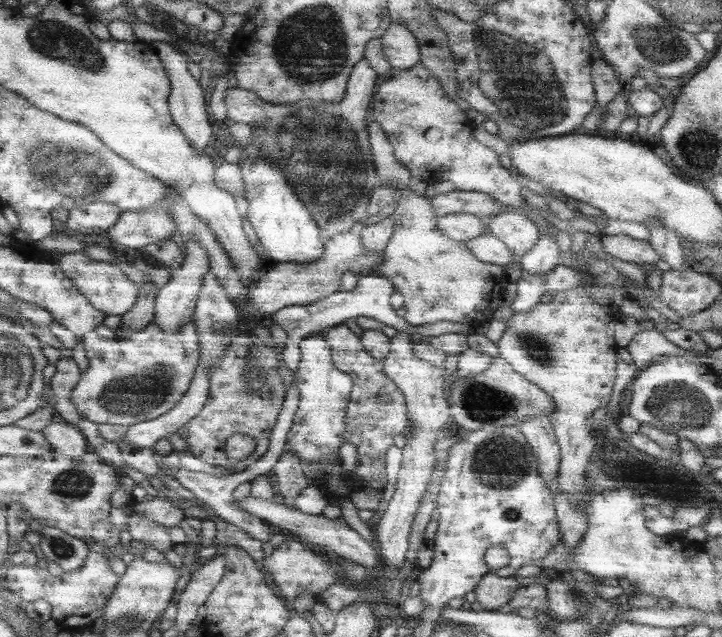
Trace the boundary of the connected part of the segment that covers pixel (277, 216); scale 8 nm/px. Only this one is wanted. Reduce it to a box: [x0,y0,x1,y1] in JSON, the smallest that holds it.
[226,60,379,264]

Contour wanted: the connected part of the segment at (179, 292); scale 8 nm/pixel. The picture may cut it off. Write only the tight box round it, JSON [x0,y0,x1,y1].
[154,239,211,334]

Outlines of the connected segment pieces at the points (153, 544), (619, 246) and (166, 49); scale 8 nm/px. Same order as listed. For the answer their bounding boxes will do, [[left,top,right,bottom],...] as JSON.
[[128,513,174,553],[601,233,659,265],[153,42,214,152]]

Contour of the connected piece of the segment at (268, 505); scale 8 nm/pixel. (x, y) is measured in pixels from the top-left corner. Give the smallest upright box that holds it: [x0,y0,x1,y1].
[236,496,383,572]

